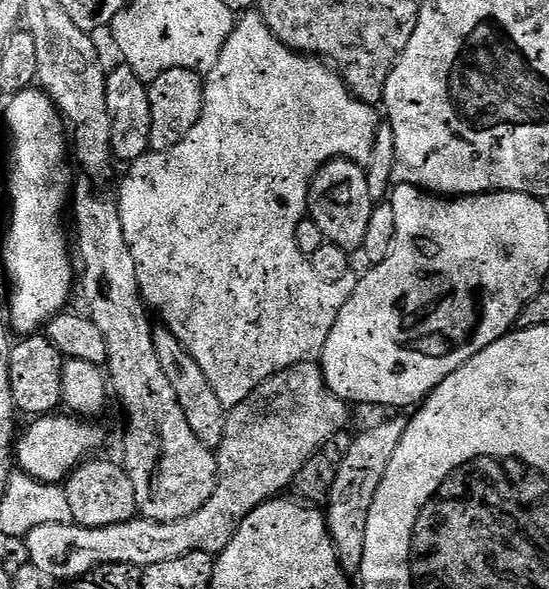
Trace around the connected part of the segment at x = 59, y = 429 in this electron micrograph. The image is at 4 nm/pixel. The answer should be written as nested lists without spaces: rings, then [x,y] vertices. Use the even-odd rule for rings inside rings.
[[[38,416],[30,427],[21,431],[16,442],[16,462],[21,473],[41,482],[65,483],[78,465],[87,461],[90,454],[102,442],[102,430],[93,426],[93,421],[78,416]],[[26,430],[26,431],[25,431]]]

